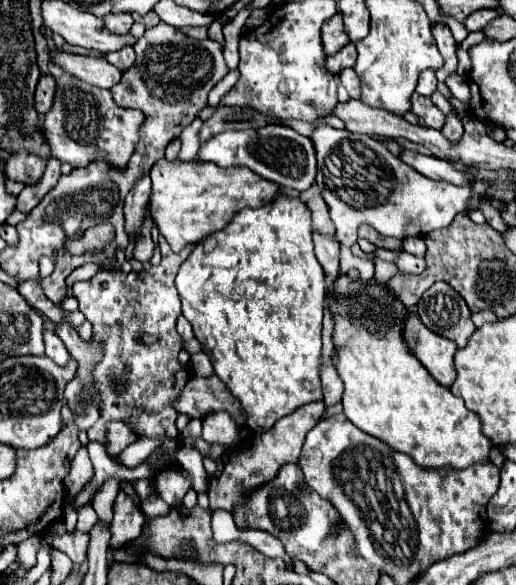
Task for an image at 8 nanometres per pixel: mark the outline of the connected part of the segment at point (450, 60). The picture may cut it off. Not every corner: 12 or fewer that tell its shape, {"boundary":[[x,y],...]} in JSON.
{"boundary":[[432,26],[436,46],[444,58],[436,78],[444,82],[456,74],[458,56],[450,28]]}

